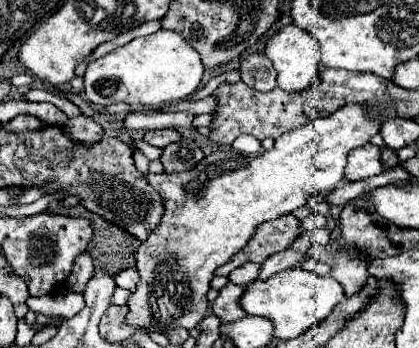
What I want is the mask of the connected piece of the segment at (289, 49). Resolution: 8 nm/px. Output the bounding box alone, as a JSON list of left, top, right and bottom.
[264,25,320,93]

